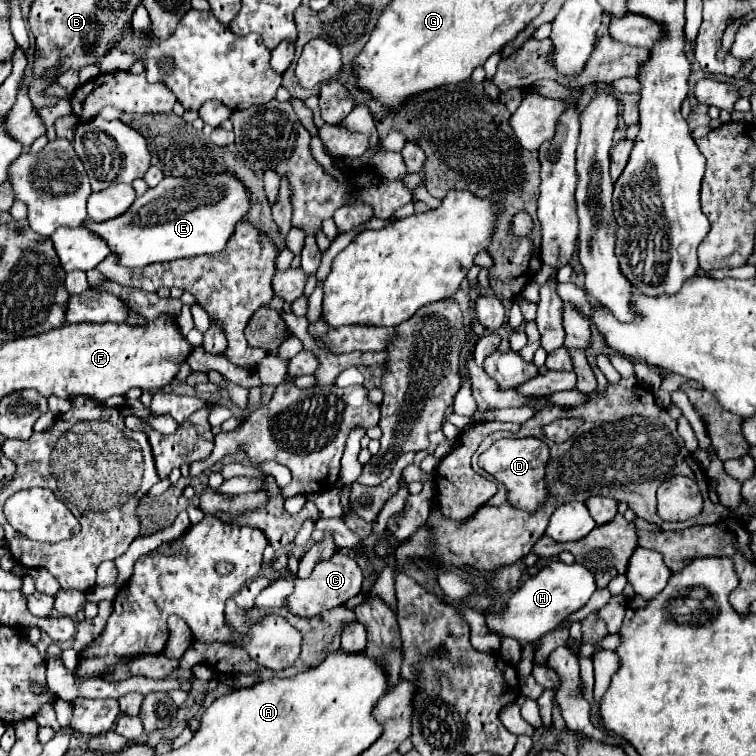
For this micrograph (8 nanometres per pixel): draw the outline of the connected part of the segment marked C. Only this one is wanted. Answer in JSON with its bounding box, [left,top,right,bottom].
[288,552,364,618]

